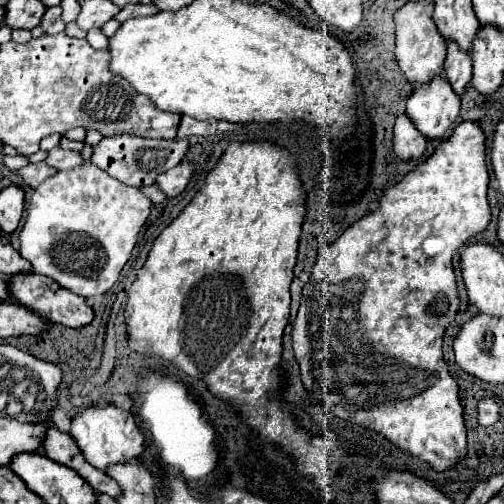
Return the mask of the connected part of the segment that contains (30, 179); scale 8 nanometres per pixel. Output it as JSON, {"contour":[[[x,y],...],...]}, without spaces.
{"contour":[[[37,162],[37,164],[27,164],[21,170],[17,170],[17,174],[23,178],[23,182],[27,186],[37,186],[39,182],[43,182],[49,174],[55,174],[55,170],[51,166],[47,166],[45,162]]]}

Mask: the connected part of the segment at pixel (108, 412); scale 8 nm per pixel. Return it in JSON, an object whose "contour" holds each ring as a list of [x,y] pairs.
{"contour":[[[89,406],[79,408],[71,420],[71,436],[81,448],[85,460],[99,470],[105,470],[113,462],[125,462],[137,458],[143,452],[143,434],[135,424],[131,412],[121,410],[119,406]]]}

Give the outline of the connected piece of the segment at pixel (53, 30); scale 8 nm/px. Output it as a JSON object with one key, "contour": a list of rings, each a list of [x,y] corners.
{"contour":[[[59,6],[47,8],[45,14],[43,14],[43,18],[41,18],[41,24],[39,26],[43,28],[45,34],[59,34],[59,32],[63,32],[65,22],[61,20],[61,8]]]}

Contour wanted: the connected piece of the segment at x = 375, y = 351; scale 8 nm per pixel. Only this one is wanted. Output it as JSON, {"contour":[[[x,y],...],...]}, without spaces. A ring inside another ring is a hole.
{"contour":[[[461,122],[455,132],[451,134],[449,140],[441,142],[439,148],[415,170],[411,170],[401,182],[391,186],[379,200],[379,208],[367,216],[363,216],[359,222],[349,226],[335,242],[323,246],[317,256],[315,270],[309,278],[309,282],[303,288],[303,298],[301,298],[301,308],[295,318],[293,326],[293,352],[295,360],[301,368],[301,380],[309,396],[317,402],[321,402],[331,414],[337,418],[357,424],[363,428],[369,428],[389,442],[393,442],[399,450],[409,452],[411,456],[427,462],[435,472],[445,472],[455,468],[455,464],[467,456],[467,426],[463,420],[463,406],[459,400],[459,386],[451,378],[447,364],[441,354],[441,338],[445,328],[455,320],[457,310],[459,310],[459,294],[457,294],[457,284],[455,284],[455,272],[453,272],[453,256],[455,252],[473,236],[481,234],[487,230],[487,224],[491,220],[491,206],[487,200],[487,184],[489,184],[489,174],[487,174],[487,146],[485,146],[485,134],[477,122]],[[437,292],[443,292],[449,296],[451,306],[445,318],[433,318],[429,312],[429,304],[435,300]]]}

